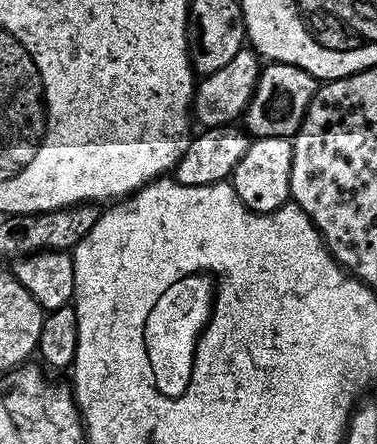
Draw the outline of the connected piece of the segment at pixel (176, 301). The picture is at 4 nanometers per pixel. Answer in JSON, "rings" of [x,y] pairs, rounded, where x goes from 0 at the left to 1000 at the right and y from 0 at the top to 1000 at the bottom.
{"rings":[[[546,604],[520,606],[493,622],[459,626],[443,653],[424,662],[411,700],[411,714],[422,718],[411,732],[419,755],[406,764],[403,779],[419,867],[435,890],[472,890],[493,872],[493,858],[512,856],[515,797],[531,784],[531,773],[520,773],[520,750],[531,732],[546,736],[557,725],[586,637],[586,617],[568,617]]]}

